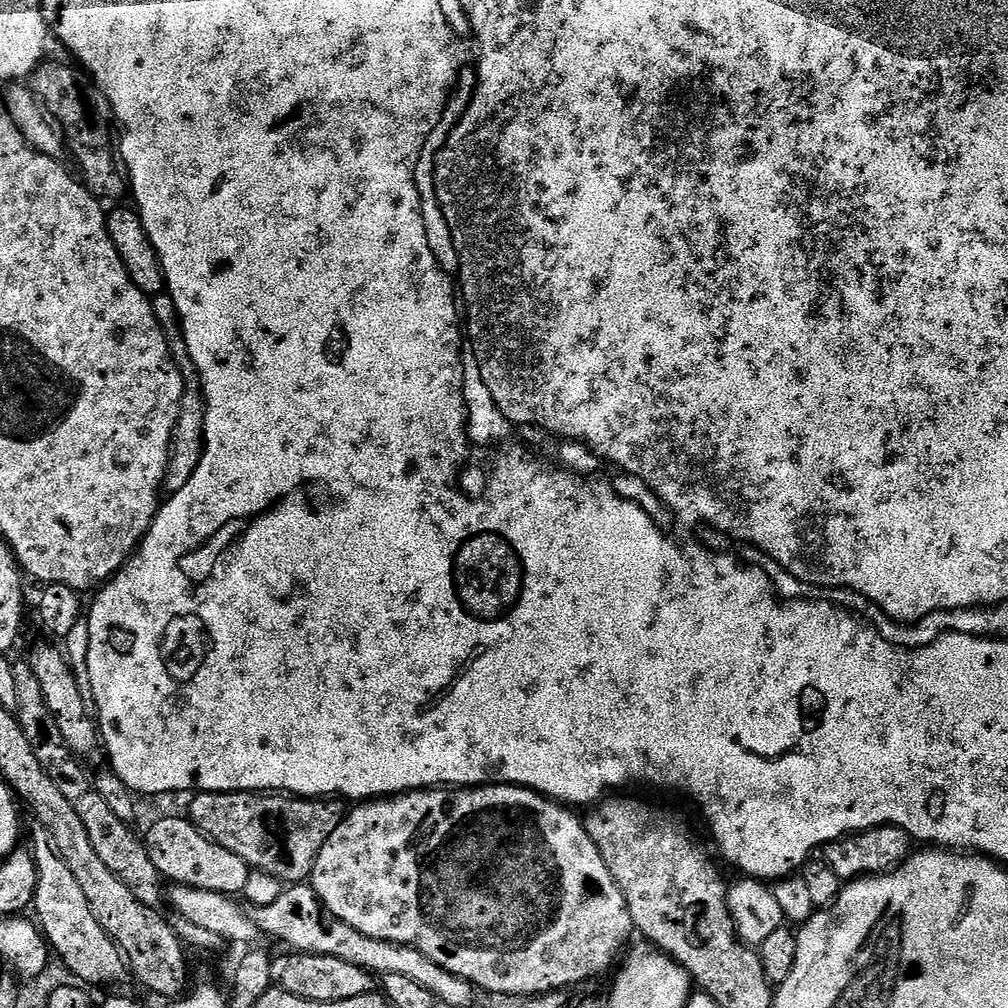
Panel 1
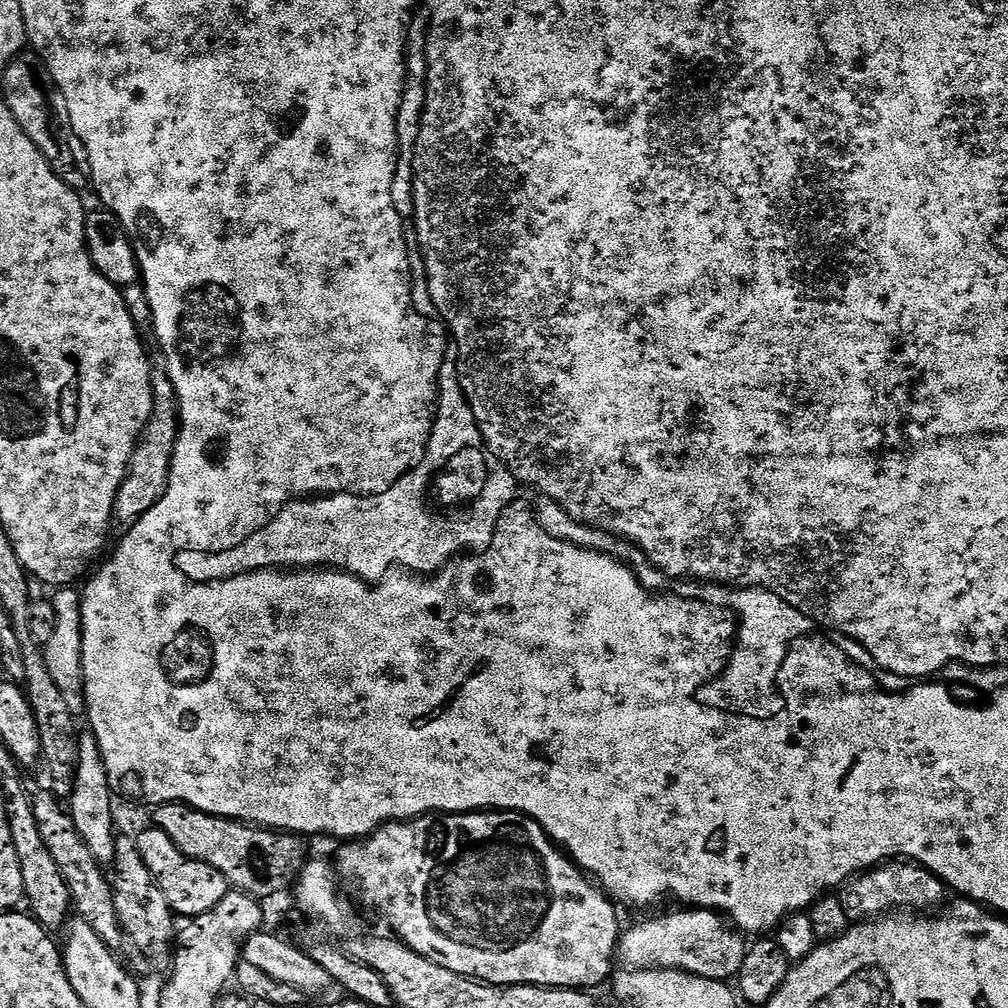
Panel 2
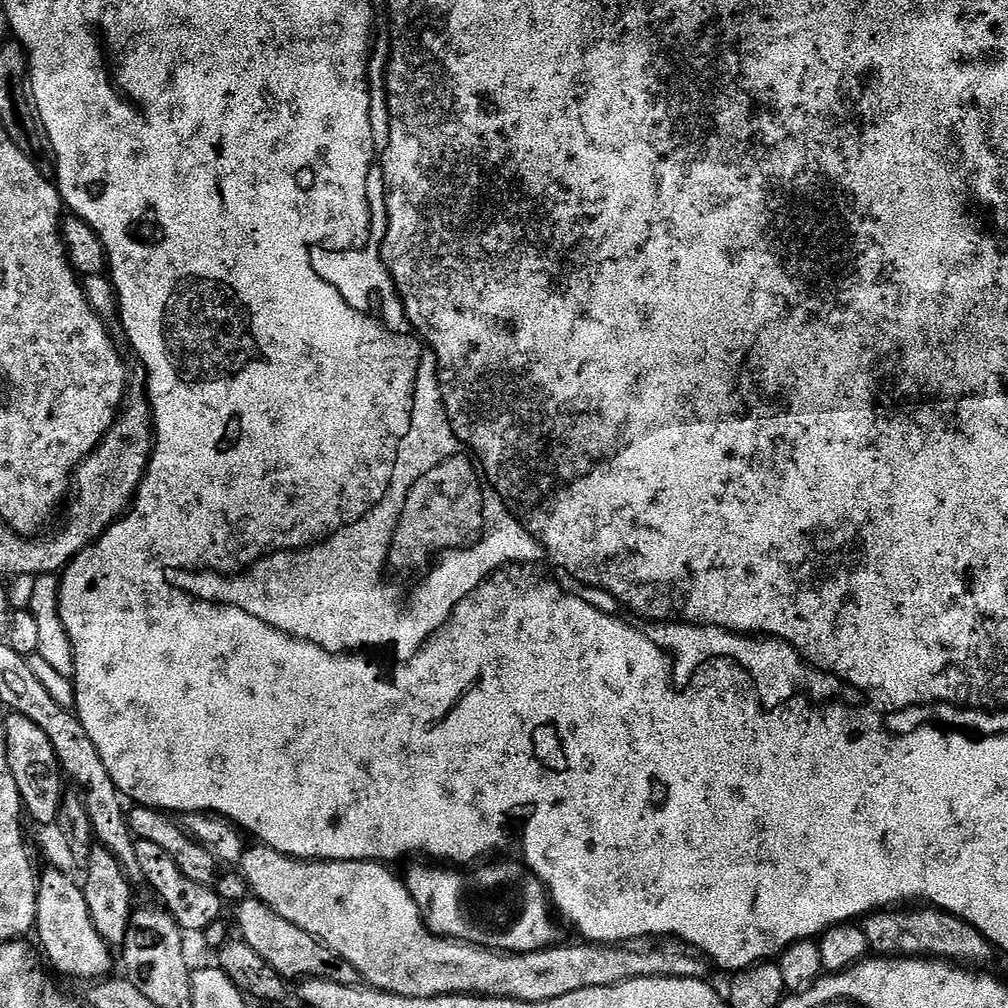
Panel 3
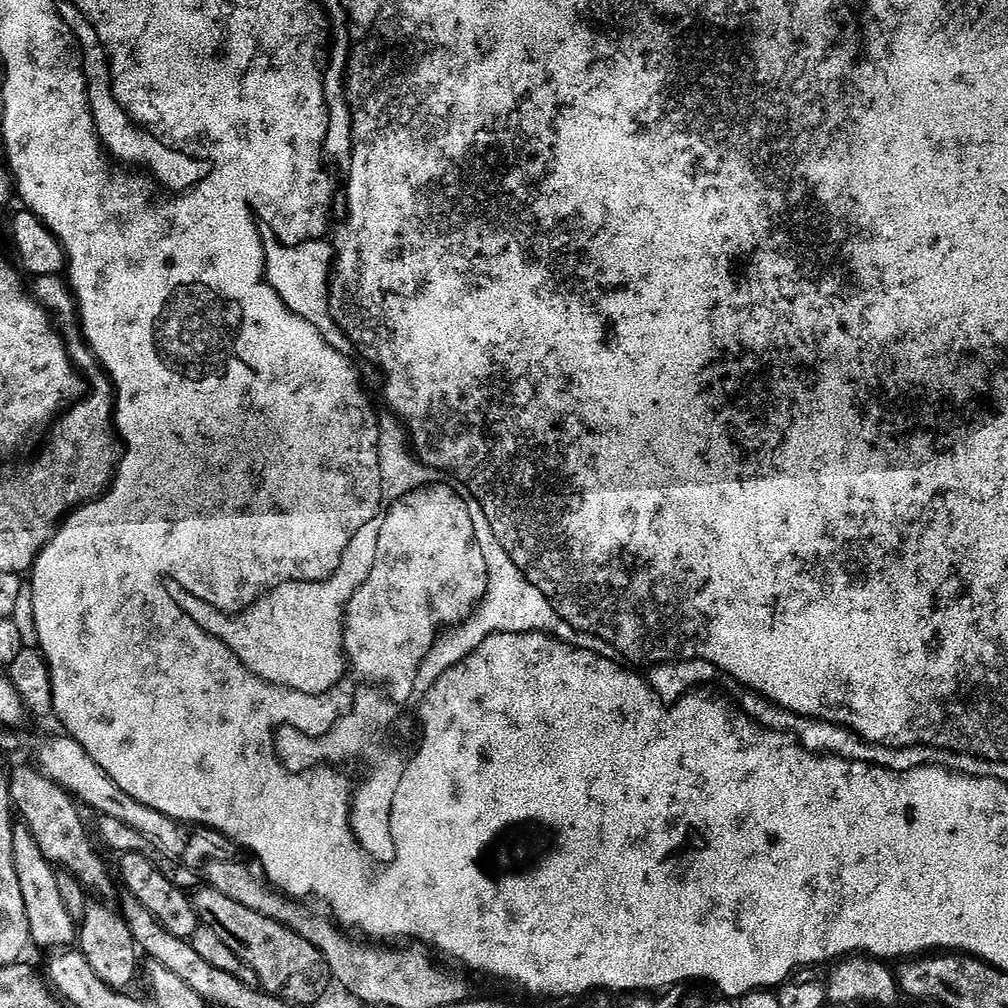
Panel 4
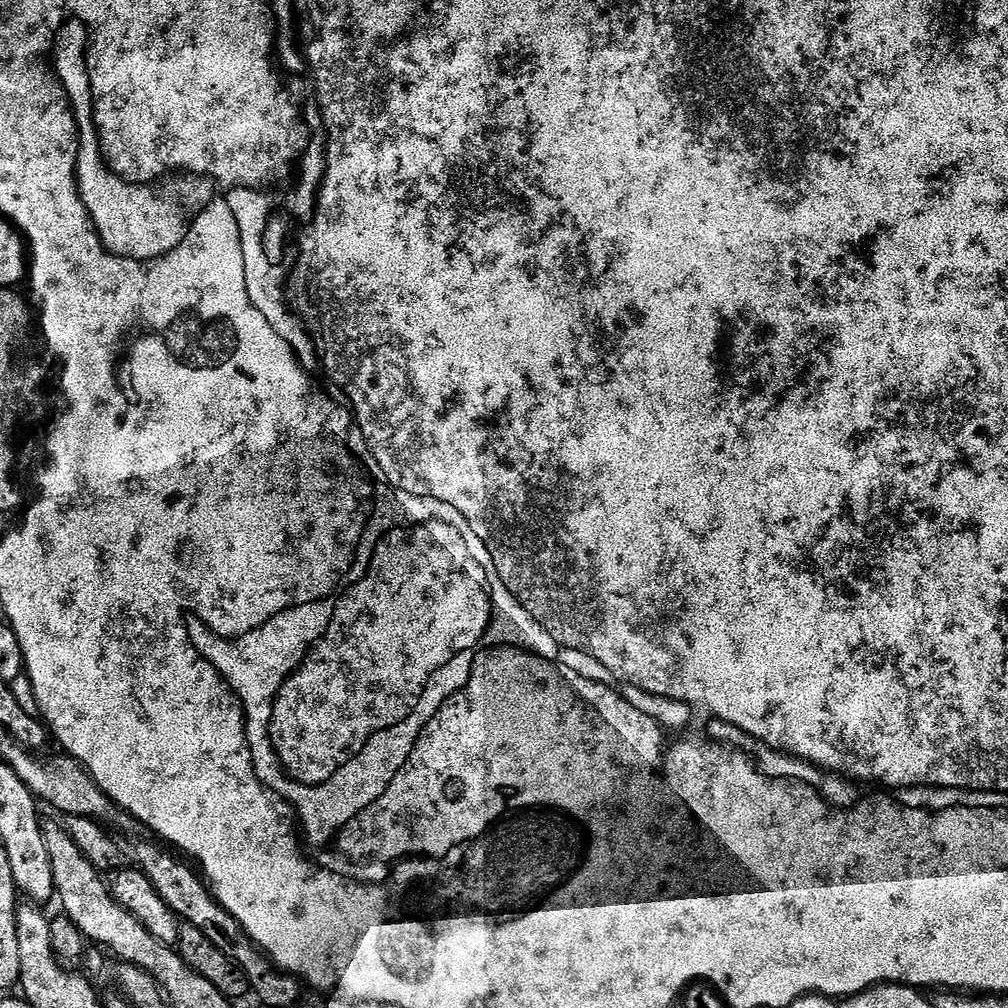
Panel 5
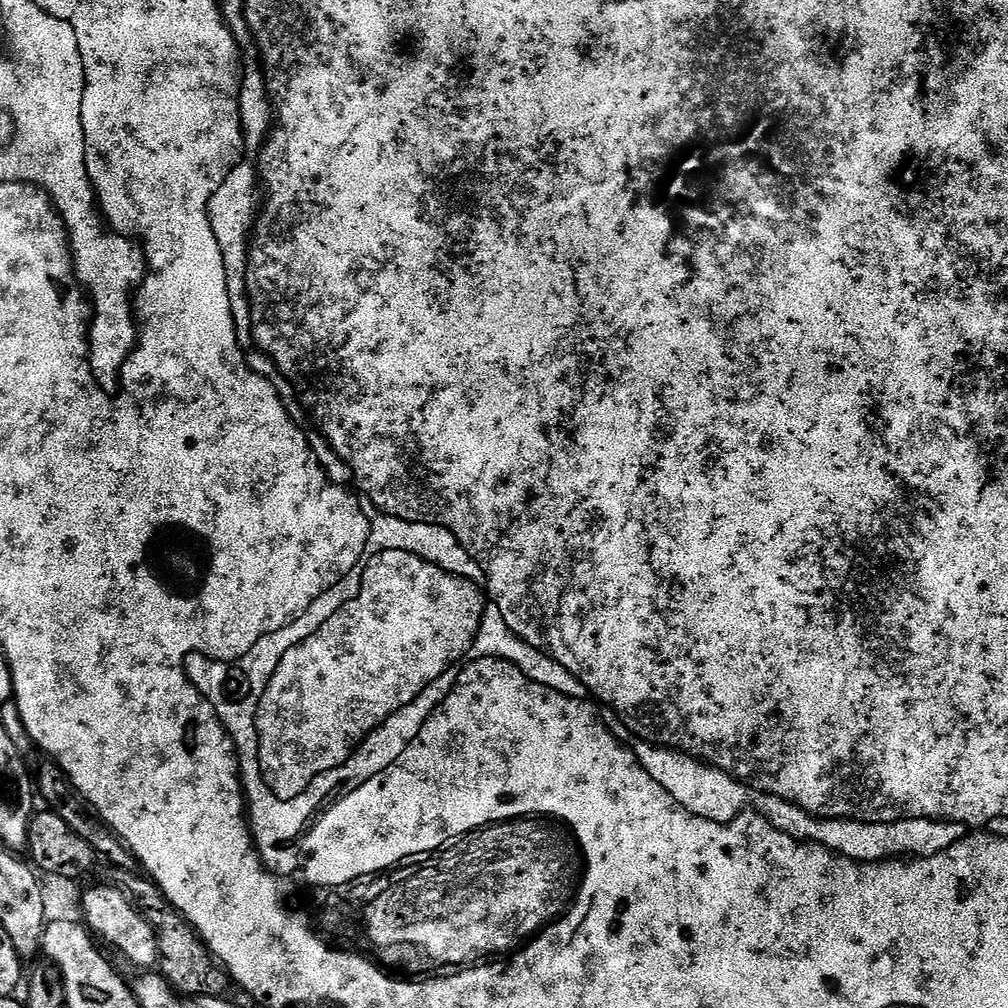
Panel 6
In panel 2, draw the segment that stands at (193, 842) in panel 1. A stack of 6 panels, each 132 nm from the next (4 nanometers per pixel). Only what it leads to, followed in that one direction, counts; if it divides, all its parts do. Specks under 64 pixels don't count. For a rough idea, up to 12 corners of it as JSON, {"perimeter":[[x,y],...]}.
{"perimeter":[[147,826],[135,842],[177,917],[206,914],[226,874],[182,854]]}

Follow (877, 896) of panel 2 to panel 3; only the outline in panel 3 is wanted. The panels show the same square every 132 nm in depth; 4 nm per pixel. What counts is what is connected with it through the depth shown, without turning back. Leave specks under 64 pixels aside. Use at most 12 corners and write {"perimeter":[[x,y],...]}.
{"perimeter":[[931,906],[863,917],[884,958],[939,958],[972,970],[992,960],[974,926]]}

